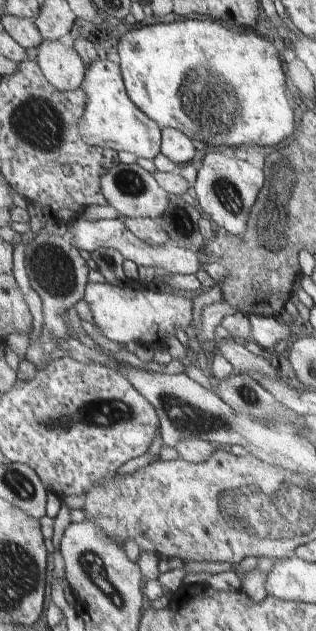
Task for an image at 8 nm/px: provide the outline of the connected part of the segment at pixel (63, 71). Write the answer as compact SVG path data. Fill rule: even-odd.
M43 40L36 60L47 79L59 90L78 90L86 77L86 63L67 40Z

